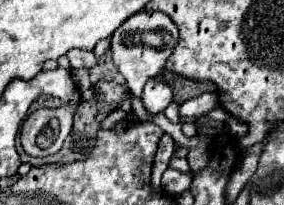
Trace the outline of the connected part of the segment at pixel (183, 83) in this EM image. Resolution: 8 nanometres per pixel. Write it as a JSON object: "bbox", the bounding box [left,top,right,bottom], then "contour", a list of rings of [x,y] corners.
{"bbox":[161,70,216,104],"contour":[[[166,70],[161,74],[161,78],[174,88],[174,100],[178,104],[182,104],[182,102],[186,102],[190,98],[196,98],[196,96],[200,96],[204,92],[216,92],[216,84],[212,84],[212,82],[190,80],[190,78],[184,78],[184,76]]]}

